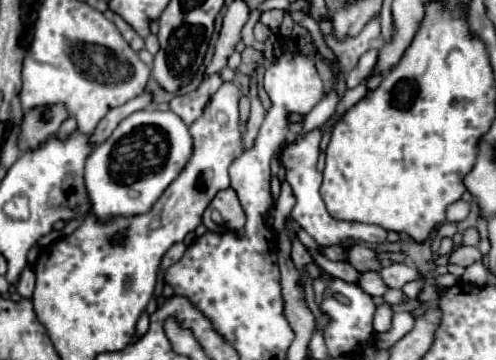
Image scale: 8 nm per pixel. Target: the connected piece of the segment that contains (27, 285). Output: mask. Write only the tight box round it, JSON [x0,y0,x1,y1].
[16,266,34,300]

